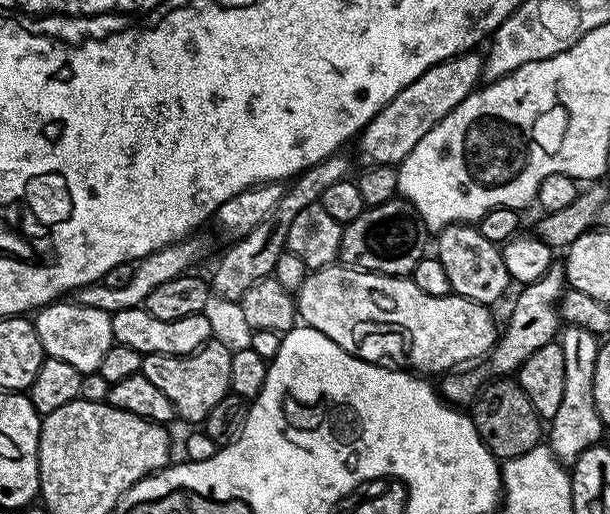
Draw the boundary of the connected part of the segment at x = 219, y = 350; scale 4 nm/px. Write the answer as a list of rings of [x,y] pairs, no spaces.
[[[211,340],[194,354],[147,354],[143,357],[140,372],[144,376],[148,376],[148,381],[158,391],[164,392],[164,396],[168,396],[168,401],[172,403],[174,413],[179,419],[194,422],[190,424],[202,424],[212,412],[212,408],[216,408],[216,404],[220,404],[220,400],[224,400],[224,396],[231,393],[232,350],[222,342]]]

